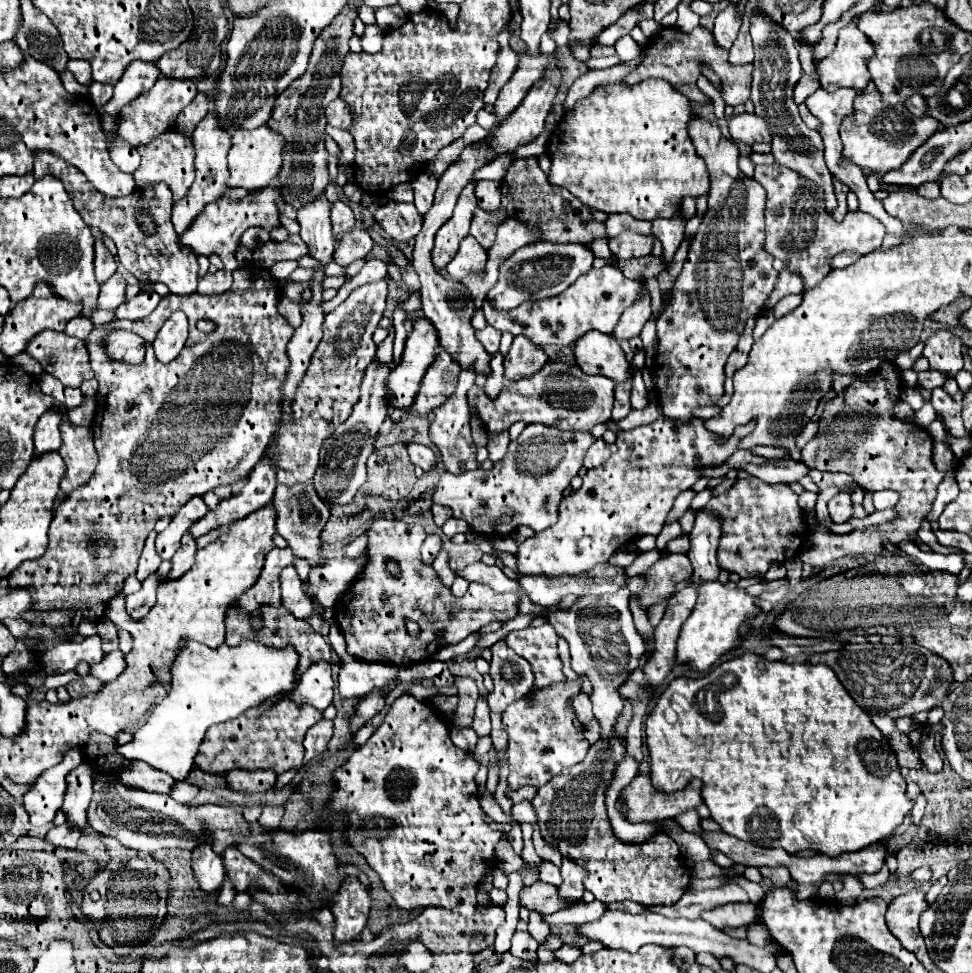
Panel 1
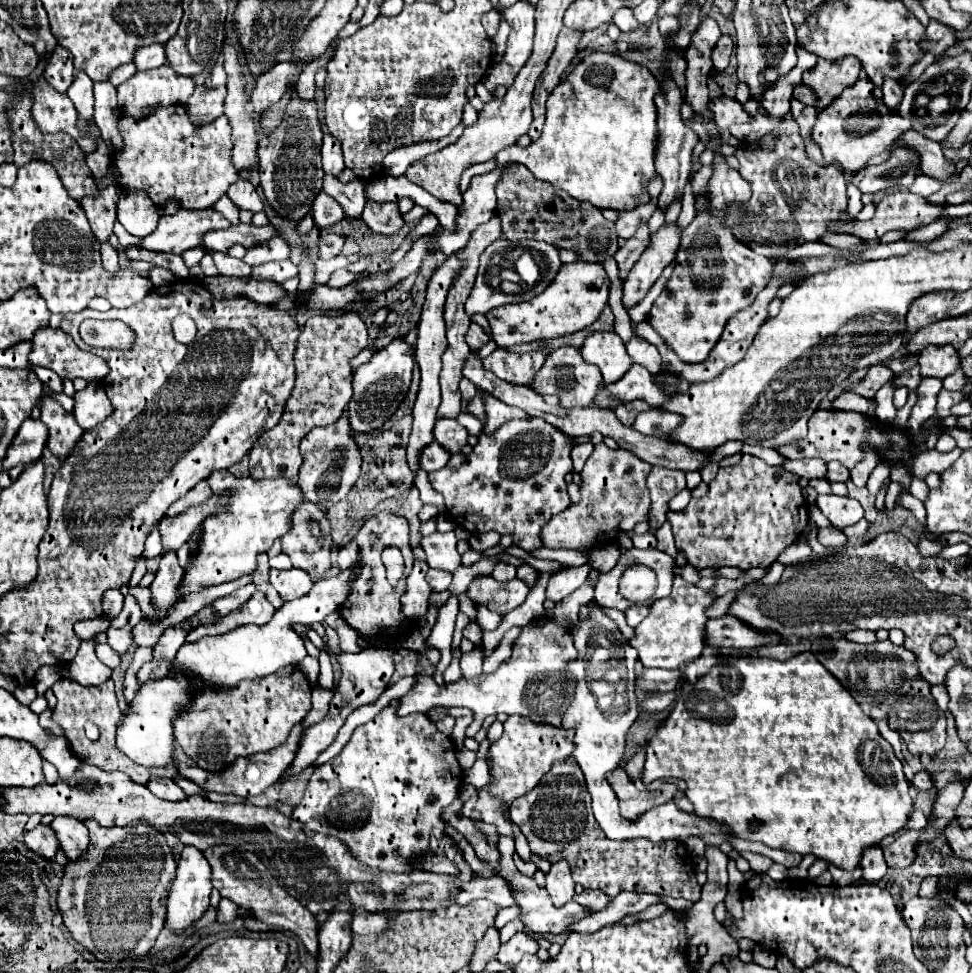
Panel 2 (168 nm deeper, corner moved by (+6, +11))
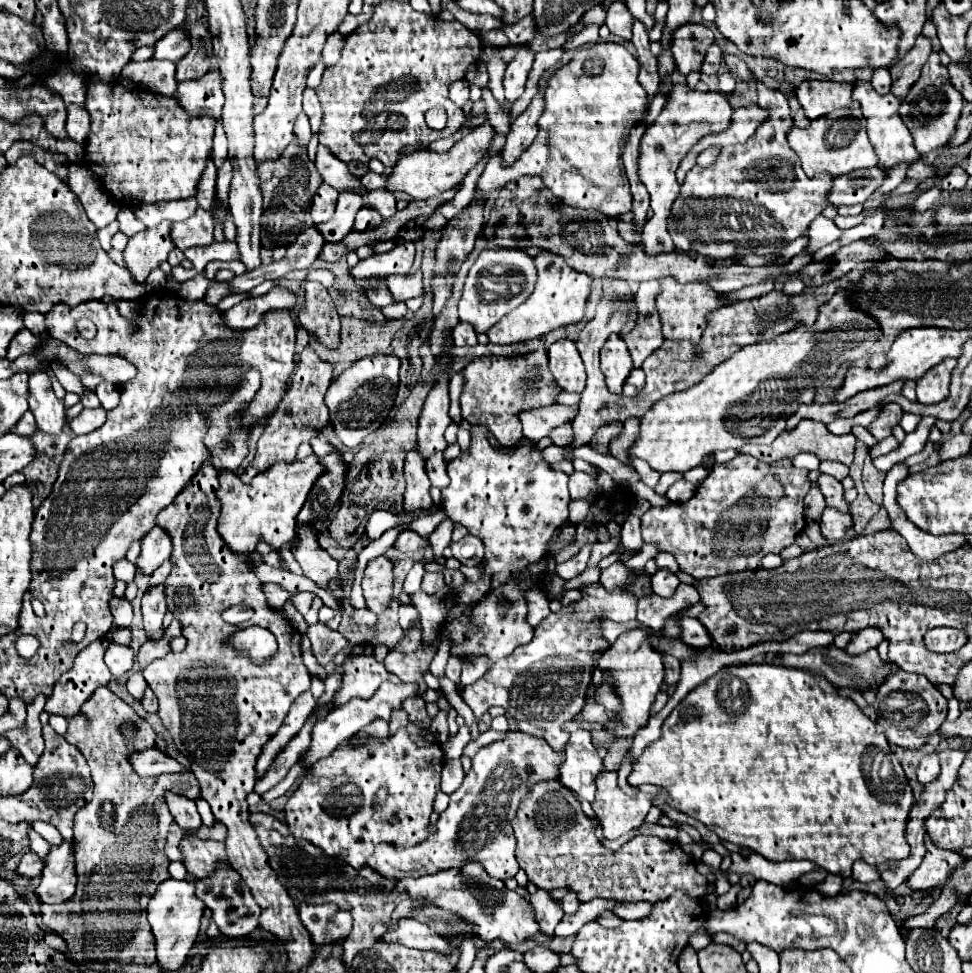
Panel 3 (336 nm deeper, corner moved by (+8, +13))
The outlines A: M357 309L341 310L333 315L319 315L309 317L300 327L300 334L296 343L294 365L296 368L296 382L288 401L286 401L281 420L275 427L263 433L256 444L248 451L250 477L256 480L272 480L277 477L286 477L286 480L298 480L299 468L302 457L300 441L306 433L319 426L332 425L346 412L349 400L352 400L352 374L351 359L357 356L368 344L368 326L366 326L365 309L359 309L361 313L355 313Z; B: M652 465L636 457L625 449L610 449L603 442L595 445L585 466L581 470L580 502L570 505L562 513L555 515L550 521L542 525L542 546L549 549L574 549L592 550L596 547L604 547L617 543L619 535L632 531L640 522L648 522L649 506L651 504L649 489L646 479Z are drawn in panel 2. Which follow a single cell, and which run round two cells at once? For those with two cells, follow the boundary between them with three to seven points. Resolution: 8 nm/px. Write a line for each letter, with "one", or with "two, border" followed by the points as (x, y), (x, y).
A: one
B: one

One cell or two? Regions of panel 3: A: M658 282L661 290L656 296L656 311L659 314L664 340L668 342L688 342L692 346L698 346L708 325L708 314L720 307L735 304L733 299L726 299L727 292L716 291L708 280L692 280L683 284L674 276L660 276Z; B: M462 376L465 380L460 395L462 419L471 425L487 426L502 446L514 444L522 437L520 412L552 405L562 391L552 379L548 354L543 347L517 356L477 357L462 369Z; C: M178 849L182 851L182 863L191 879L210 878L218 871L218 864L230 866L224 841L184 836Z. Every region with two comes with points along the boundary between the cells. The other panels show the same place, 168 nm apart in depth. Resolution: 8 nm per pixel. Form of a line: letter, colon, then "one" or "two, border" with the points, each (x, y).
A: one
B: one
C: one

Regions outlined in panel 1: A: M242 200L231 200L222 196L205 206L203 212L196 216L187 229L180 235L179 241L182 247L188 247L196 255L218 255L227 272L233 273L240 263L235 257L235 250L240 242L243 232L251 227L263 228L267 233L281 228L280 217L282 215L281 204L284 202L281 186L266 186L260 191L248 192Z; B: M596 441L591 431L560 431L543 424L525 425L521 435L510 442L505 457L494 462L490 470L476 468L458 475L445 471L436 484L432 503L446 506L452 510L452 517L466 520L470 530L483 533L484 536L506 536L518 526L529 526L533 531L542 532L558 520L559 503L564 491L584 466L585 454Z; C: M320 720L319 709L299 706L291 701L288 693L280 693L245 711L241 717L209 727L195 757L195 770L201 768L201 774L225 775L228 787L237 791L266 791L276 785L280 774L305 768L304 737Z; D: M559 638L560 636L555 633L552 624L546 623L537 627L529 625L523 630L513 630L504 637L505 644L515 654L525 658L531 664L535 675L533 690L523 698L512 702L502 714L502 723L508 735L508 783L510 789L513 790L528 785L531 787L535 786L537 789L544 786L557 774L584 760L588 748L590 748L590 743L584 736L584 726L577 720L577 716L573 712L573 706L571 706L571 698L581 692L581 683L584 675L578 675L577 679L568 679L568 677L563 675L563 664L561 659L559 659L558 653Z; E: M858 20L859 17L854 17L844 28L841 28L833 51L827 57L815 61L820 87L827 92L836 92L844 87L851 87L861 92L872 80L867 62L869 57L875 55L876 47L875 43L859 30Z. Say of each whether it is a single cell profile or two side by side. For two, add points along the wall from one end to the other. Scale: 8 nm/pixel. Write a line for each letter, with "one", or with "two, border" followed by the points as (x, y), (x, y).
A: one
B: one
C: two, border (223, 774), (230, 769), (247, 768), (249, 770), (270, 769), (277, 776)
D: two, border (565, 678), (546, 686), (536, 687), (533, 690)
E: one

